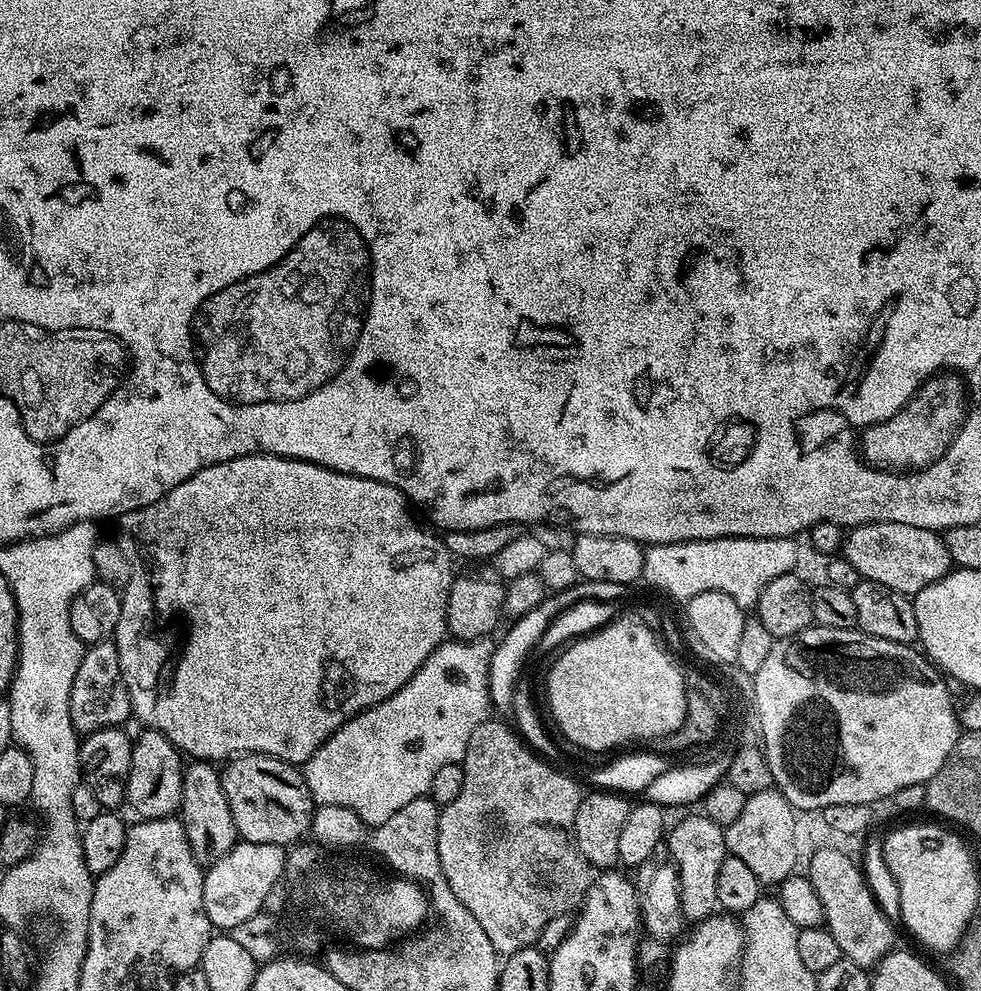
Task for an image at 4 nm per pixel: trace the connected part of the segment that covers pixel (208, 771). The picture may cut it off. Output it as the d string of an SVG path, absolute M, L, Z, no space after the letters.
M192 762L185 767L178 816L184 821L190 850L201 866L217 864L238 842L234 814L230 814L230 802L226 802L226 790L222 790L220 772L215 763Z

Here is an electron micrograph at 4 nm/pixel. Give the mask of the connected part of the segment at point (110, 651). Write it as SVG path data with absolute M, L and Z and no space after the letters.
M105 640L91 645L84 654L74 686L71 687L71 722L79 735L85 736L107 727L121 727L131 717L132 703L125 679L122 678L121 662L115 641Z

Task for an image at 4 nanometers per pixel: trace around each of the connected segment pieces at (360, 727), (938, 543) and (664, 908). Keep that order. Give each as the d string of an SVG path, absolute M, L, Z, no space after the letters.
M488 638L482 640L445 639L443 644L439 644L439 646L429 654L428 661L426 661L426 663L423 664L423 666L420 667L420 669L390 698L386 698L380 704L372 705L371 708L365 708L364 711L359 712L356 716L351 716L351 718L302 765L304 781L310 790L313 801L315 801L317 805L333 804L334 806L346 806L346 810L354 810L354 814L358 814L358 818L361 822L369 826L375 826L386 822L390 818L394 818L394 814L398 814L398 810L402 810L402 806L414 802L420 796L428 796L430 781L433 780L435 772L437 772L441 766L458 764L463 761L464 755L466 754L466 746L470 746L470 734L474 734L474 730L478 730L480 723L489 719L490 713L493 711L492 695L488 689L488 675L490 674L493 647L493 641Z
M902 522L857 524L847 533L842 555L863 579L890 586L890 590L905 594L922 591L954 568L940 532L931 532L922 526L906 526Z
M653 858L642 862L634 872L636 905L640 911L640 922L644 935L640 942L638 960L643 967L645 964L648 968L656 968L663 960L665 963L669 959L670 946L677 943L678 937L686 928L686 919L679 894L679 870L676 869L676 865L671 859L660 859Z

